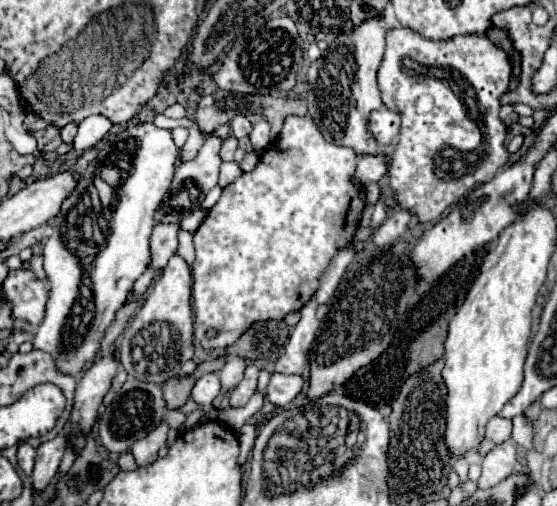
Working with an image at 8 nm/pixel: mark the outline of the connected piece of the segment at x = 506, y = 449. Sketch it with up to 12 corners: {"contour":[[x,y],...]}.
{"contour":[[505,440],[481,460],[477,488],[497,486],[517,470],[517,446]]}

